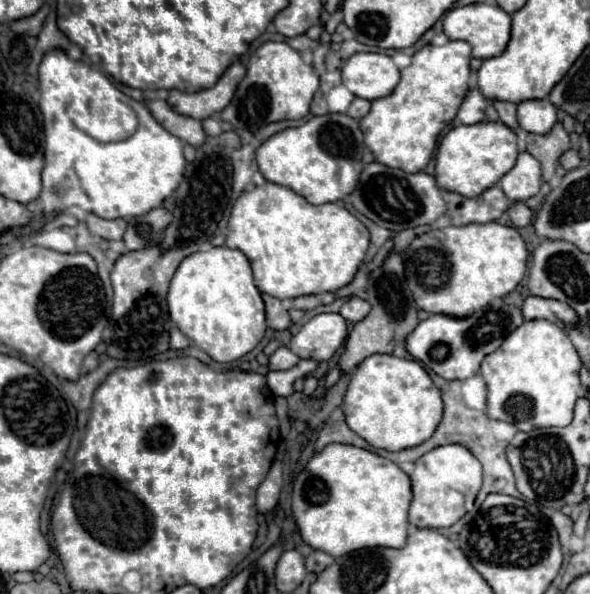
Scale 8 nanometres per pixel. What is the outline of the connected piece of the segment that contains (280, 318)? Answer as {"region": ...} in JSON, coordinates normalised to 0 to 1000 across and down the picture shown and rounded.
{"region":[[[446,498],[449,505],[449,515],[453,515],[453,549],[469,556],[469,559],[480,559],[480,556],[490,556],[493,552],[493,535],[490,535],[490,525],[480,519],[476,505],[463,502],[463,498]]]}

